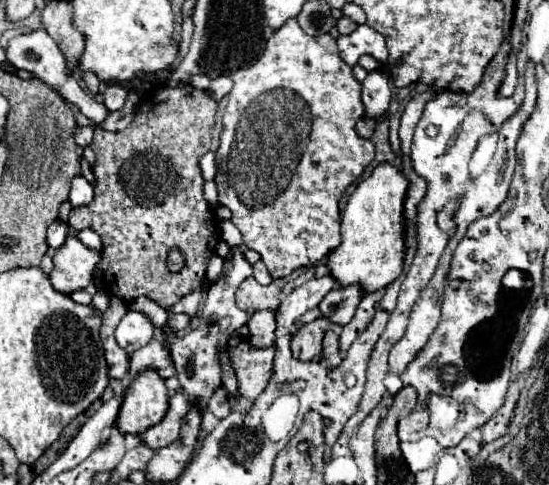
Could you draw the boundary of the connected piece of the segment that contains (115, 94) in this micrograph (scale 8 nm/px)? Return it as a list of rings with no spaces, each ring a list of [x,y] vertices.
[[[120,83],[108,84],[107,91],[103,93],[103,103],[109,111],[119,111],[124,106],[127,97],[125,87]]]

